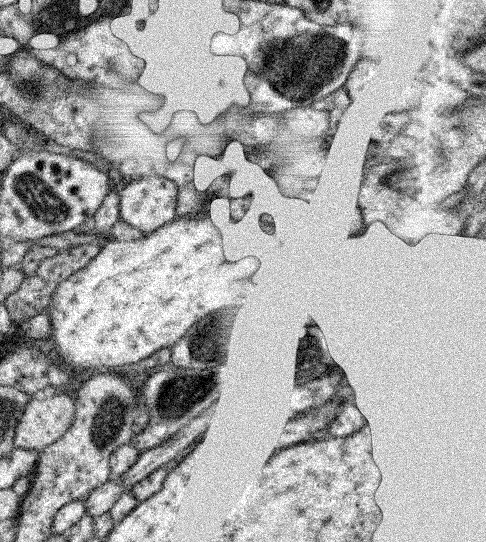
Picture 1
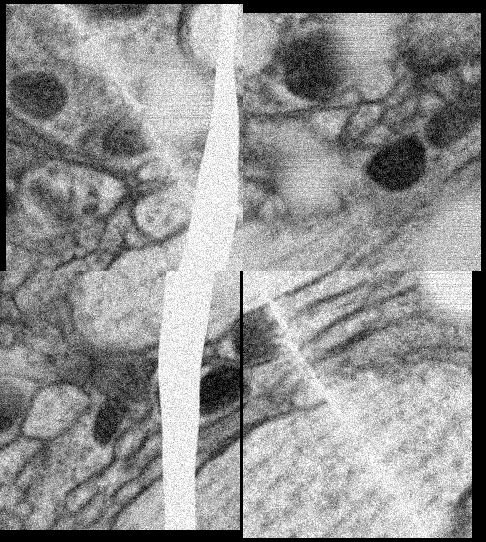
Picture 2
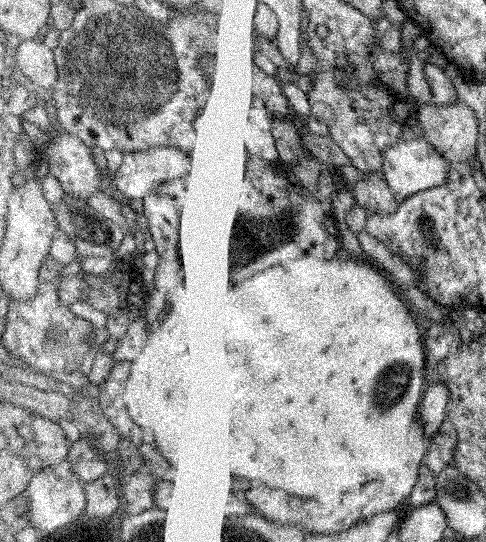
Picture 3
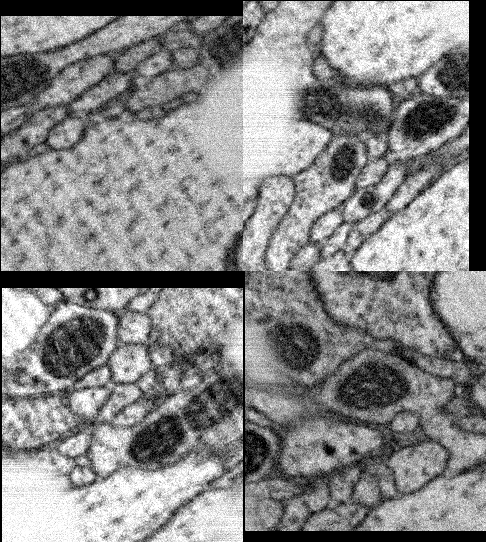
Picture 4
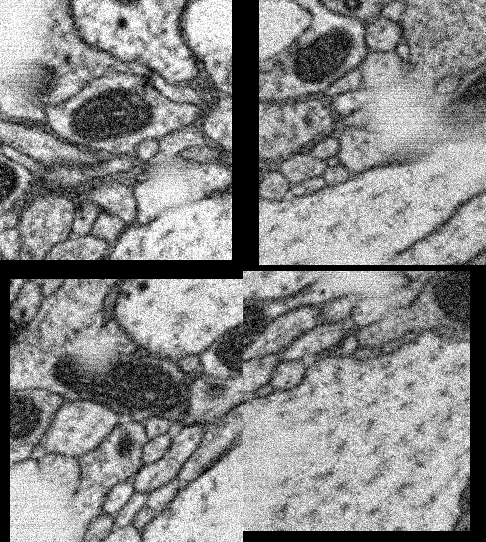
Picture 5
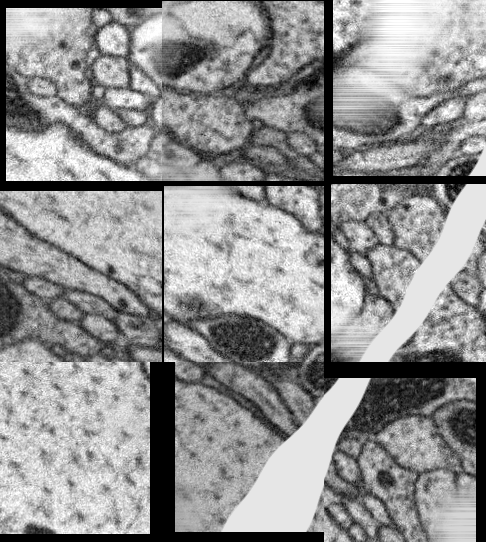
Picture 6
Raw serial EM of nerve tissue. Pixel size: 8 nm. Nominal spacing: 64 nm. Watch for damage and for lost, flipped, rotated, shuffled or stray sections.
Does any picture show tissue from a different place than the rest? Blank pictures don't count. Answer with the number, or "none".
3

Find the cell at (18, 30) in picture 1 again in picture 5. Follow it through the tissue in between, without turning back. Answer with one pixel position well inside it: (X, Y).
(129, 2)

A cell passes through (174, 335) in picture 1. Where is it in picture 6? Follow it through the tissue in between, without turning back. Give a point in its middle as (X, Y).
(185, 253)

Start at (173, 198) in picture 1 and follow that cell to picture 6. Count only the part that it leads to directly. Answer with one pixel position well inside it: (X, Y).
(300, 200)

